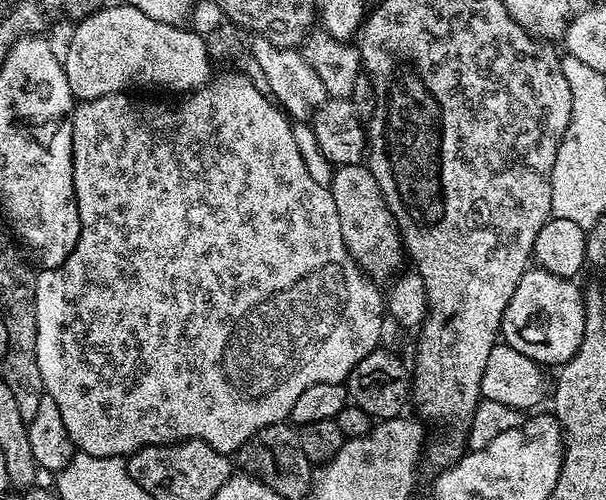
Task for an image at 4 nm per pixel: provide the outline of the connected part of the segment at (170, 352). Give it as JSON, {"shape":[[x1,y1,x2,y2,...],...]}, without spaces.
{"shape":[[230,71,227,75,218,75,207,87,191,93,187,99,179,103,149,103,146,99,133,99,133,94,109,95,108,97,85,98,75,106,72,116,72,153,74,163,75,197,79,205,80,229,79,241,67,260,58,268,43,270,37,276,35,313,36,313,36,353,40,365,40,377,43,378,45,394,60,409,60,417,64,421,64,429,68,429,68,437,81,454,111,460,115,457,129,457,142,447,151,447,157,443,180,443,184,439,199,439,221,455,233,456,260,429,273,423,281,423,290,419,292,405,308,389,308,385,321,383,345,383,352,369,361,359,368,357,378,346,378,338,382,335,382,315,384,319,384,295,378,292,375,280,367,277,358,262,348,253,344,245,344,237,340,233,340,217,336,213,336,201,332,197,329,186,325,182,317,183,312,172,306,168,306,159,298,148,298,139,290,128,291,120,286,111,275,102,269,94,260,93,253,81,245,73]]}

